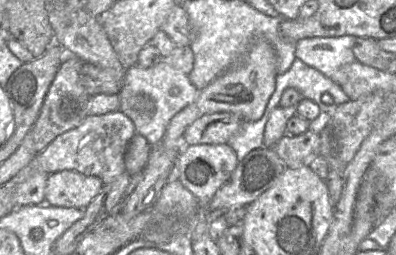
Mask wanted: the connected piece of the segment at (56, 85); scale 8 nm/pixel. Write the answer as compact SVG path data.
M67 55L60 64L32 127L34 149L43 151L58 135L78 126L86 115L86 104L89 95L80 82L80 71L83 61L75 55Z

